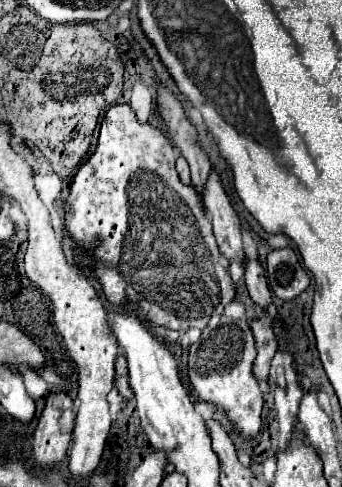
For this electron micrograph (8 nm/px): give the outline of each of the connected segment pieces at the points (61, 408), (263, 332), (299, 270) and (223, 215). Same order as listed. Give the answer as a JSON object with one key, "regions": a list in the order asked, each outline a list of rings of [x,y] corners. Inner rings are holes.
{"regions":[[[[54,391],[46,399],[46,407],[32,439],[34,461],[42,469],[50,469],[66,457],[70,435],[74,431],[72,409],[74,401],[66,391]]],[[[266,317],[254,319],[250,325],[252,325],[252,331],[254,331],[256,349],[258,349],[258,357],[254,361],[254,375],[260,381],[266,381],[268,379],[268,365],[270,365],[270,359],[274,357],[274,353],[278,349],[278,343],[276,343],[276,337],[274,337],[274,329],[268,323]]],[[[290,247],[268,253],[266,279],[274,295],[282,301],[296,299],[310,285],[308,273],[304,271],[296,253]]],[[[216,171],[210,173],[204,203],[206,203],[208,215],[212,217],[214,235],[216,235],[220,253],[228,261],[236,261],[236,263],[244,265],[246,253],[244,253],[244,243],[242,243],[242,233],[240,233],[240,219],[238,219],[236,211],[232,209],[230,199],[222,189],[222,183],[220,183],[220,177]]]]}

